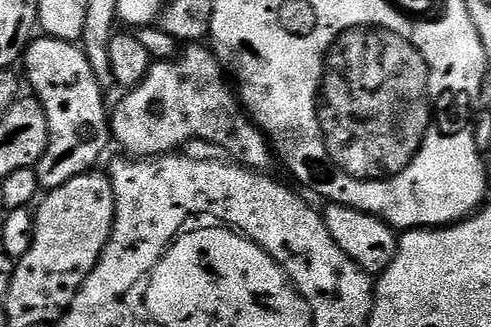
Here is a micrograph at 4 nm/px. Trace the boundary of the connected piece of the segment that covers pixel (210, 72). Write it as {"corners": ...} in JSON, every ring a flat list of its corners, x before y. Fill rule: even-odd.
{"corners":[[187,46,171,60,152,63,142,82,124,96,127,97,110,113,109,132,128,157,175,154,190,140,204,140,228,152,223,154,244,168,270,169,267,167,273,161,273,149,247,115,236,89,229,83,228,73,210,47]]}

